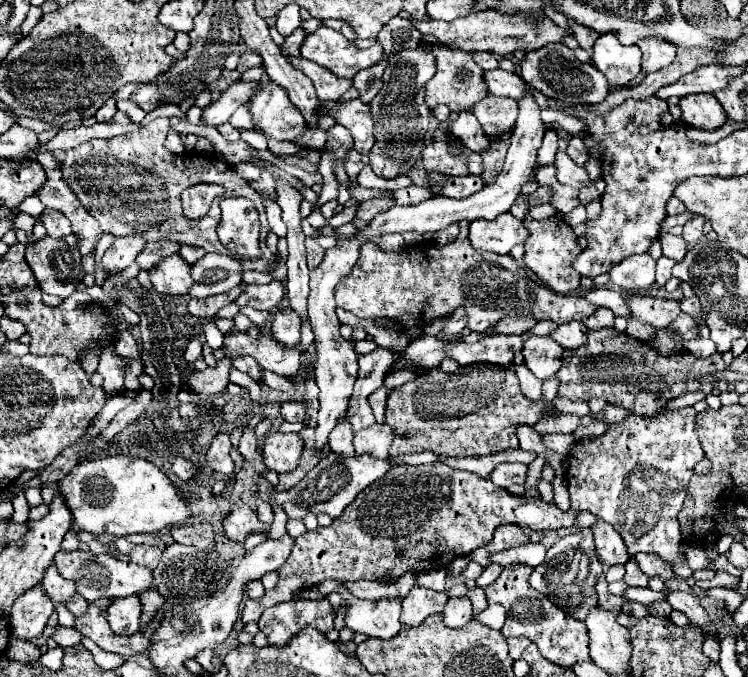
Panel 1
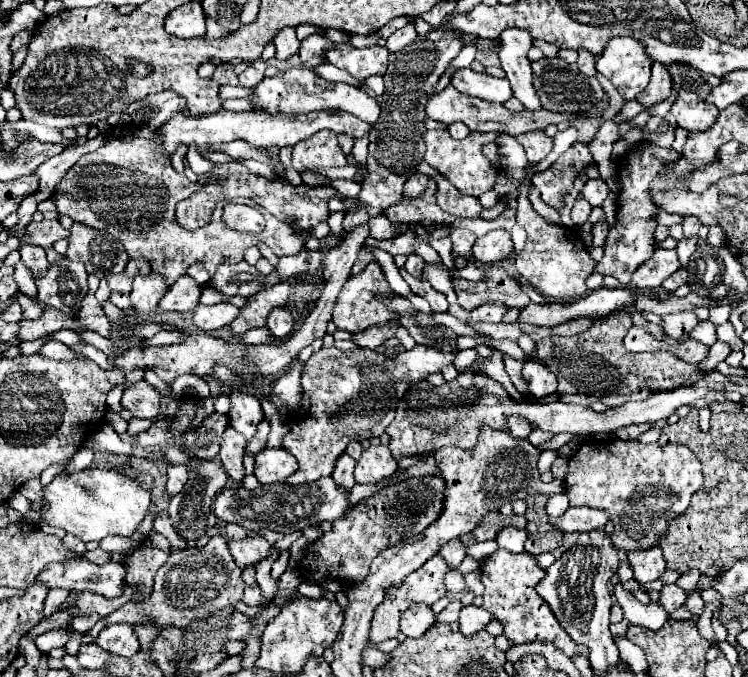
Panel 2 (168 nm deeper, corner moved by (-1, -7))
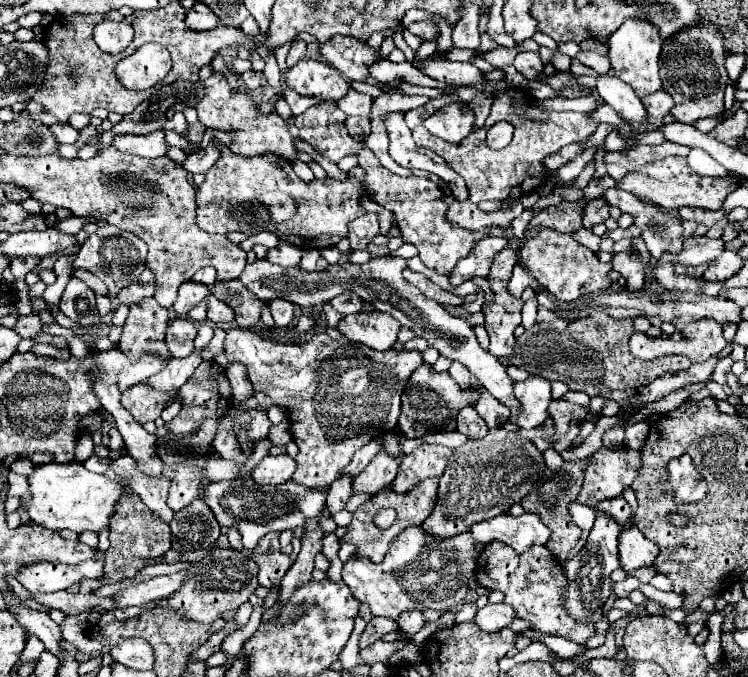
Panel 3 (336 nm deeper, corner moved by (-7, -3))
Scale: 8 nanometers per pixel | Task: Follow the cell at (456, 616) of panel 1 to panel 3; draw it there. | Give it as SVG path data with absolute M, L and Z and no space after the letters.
M488 603L486 607L478 609L476 625L488 633L494 633L508 627L514 617L516 617L516 611L512 611L512 607L508 607L506 603L498 603L498 605Z

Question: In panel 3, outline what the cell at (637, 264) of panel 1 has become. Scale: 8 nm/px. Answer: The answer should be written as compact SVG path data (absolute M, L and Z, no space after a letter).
M690 237L684 243L684 251L678 255L664 253L658 263L682 263L682 265L708 265L720 251L726 249L726 243L722 239L710 239L710 237Z

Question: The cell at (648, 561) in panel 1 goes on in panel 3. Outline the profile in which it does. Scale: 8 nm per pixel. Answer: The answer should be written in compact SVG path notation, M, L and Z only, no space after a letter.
M636 527L622 529L618 537L618 555L620 567L624 571L632 571L638 567L652 567L658 557L658 545L648 541Z

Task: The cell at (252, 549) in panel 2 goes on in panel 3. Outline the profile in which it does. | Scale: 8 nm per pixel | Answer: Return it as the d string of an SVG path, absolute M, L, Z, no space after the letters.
M268 551L268 553L262 553L262 555L254 555L252 559L260 567L258 581L266 589L276 587L280 583L280 579L286 575L288 567L292 565L292 559L284 553L280 553L280 551Z

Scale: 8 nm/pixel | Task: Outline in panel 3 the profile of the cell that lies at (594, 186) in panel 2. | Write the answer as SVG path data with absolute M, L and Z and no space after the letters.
M618 187L608 189L604 197L610 205L616 205L618 209L622 209L622 213L628 213L636 219L634 225L642 231L642 239L646 241L646 247L656 261L660 259L660 255L668 251L676 253L680 251L680 247L684 247L686 237L682 235L684 229L680 219L660 211L652 203L636 199L632 193L622 191Z

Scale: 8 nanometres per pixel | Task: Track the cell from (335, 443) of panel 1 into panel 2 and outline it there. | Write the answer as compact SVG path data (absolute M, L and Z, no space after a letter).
M342 453L336 461L336 467L332 471L332 479L346 491L350 491L354 487L354 465L356 461L348 455L348 453Z

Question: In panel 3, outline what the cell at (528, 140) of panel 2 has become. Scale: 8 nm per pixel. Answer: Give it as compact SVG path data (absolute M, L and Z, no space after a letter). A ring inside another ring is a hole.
M508 87L504 93L494 95L494 103L490 109L490 115L486 119L486 123L478 129L474 129L460 145L452 145L444 139L438 139L434 135L430 135L422 125L418 125L412 133L414 133L414 141L418 147L428 147L434 153L438 153L458 175L464 177L468 189L470 189L470 201L472 203L480 203L480 201L504 201L504 199L518 199L524 193L554 181L558 193L562 195L564 201L580 201L584 197L582 189L570 187L570 183L566 181L558 181L558 173L556 171L548 171L544 167L544 159L548 155L558 153L564 145L570 143L584 143L590 139L590 135L598 129L598 123L590 119L590 115L580 115L580 113L572 113L572 111L564 111L564 113L554 113L548 109L542 109L548 115L548 121L540 123L540 121L532 121L532 119L520 119L514 109L528 109L528 107L540 107L538 99L530 97L526 91L516 89L516 87ZM496 121L510 121L514 123L514 139L510 141L510 145L506 145L500 151L494 151L486 145L486 131L496 123Z

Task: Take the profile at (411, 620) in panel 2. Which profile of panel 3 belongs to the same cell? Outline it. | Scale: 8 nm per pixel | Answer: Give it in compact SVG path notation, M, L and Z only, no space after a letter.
M406 611L406 613L402 613L400 617L398 617L398 627L400 627L400 631L402 633L406 633L408 637L412 637L412 635L416 635L422 627L424 627L424 617L422 617L422 613L420 611Z

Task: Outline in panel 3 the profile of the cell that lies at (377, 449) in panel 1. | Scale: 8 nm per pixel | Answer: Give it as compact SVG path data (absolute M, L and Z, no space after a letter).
M380 451L370 465L352 481L352 493L366 493L366 495L376 495L378 491L386 489L392 479L398 473L398 461Z

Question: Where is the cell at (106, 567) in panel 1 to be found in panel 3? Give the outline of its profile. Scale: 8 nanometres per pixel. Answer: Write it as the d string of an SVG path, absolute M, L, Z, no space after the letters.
M90 559L78 565L60 565L60 563L34 563L32 567L20 567L16 579L30 593L54 593L68 589L82 579L96 579L104 573L102 561Z

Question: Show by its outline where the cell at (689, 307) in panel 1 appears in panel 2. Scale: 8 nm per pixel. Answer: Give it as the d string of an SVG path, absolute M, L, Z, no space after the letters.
M724 305L714 307L714 309L710 309L710 317L708 317L708 321L714 323L714 325L722 325L722 323L728 321L730 313L732 313L732 309L728 309L728 307L724 307Z

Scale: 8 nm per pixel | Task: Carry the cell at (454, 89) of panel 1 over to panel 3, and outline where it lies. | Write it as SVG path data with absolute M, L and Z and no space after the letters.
M446 105L422 123L432 135L450 143L460 143L474 127L474 111L468 105Z

